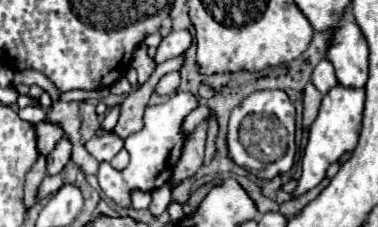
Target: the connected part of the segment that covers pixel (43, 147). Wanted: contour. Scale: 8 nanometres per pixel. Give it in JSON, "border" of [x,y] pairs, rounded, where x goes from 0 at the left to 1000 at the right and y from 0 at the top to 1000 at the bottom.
{"border":[[[108,533],[93,551],[93,586],[98,586],[98,656],[108,683],[130,683],[146,648],[146,630],[172,595],[161,559],[130,542],[130,533]]]}

